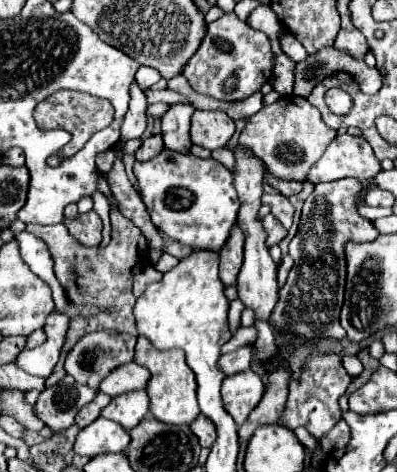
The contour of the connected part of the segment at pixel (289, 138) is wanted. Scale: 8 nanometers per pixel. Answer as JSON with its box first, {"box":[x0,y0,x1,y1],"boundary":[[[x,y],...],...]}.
{"box":[239,95,337,181],"boundary":[[[287,95],[247,119],[245,129],[239,135],[239,143],[251,149],[273,175],[281,179],[307,181],[309,169],[323,155],[333,137],[337,137],[337,131],[323,121],[317,107],[303,97]]]}

